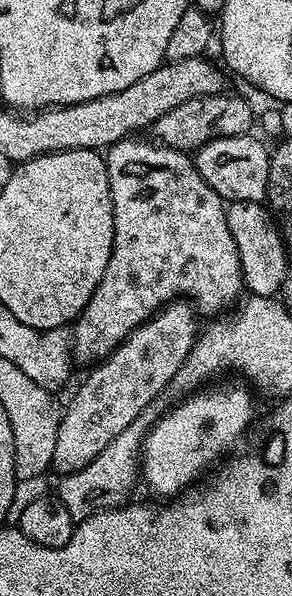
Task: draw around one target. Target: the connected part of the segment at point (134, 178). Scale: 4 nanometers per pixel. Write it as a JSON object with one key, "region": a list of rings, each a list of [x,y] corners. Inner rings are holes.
{"region":[[[129,136],[123,142],[115,142],[106,151],[114,212],[112,255],[100,286],[74,322],[72,352],[77,363],[96,364],[107,358],[133,330],[164,309],[169,302],[188,299],[203,313],[205,310],[216,316],[227,311],[224,310],[227,306],[235,307],[246,290],[238,244],[230,232],[225,199],[218,197],[214,188],[202,180],[196,171],[195,161],[185,151],[172,150],[155,141],[136,140]]]}

